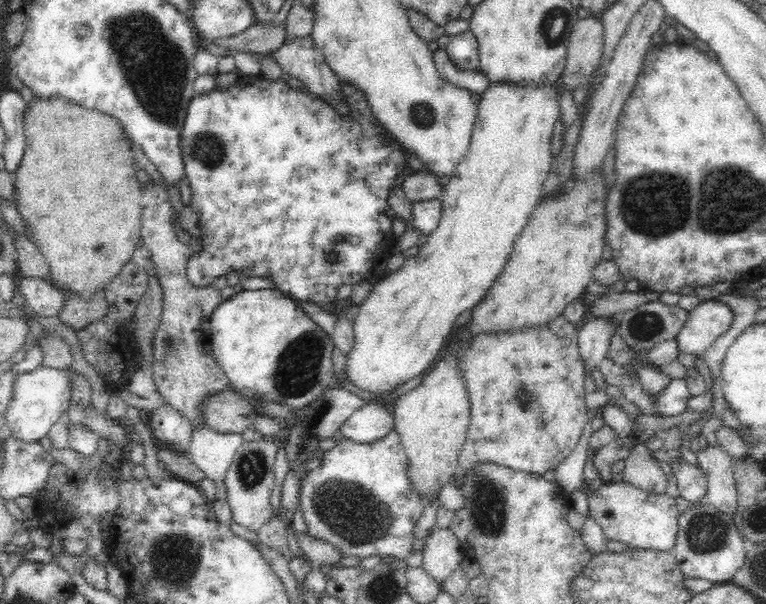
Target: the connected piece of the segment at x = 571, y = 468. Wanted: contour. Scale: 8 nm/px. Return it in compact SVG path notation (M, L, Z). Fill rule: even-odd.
M590 418L584 424L584 428L576 445L576 448L566 457L560 465L555 468L555 481L559 484L560 490L565 494L584 488L586 482L583 476L584 464L589 458L586 457L588 452L588 438L592 436L592 425Z

